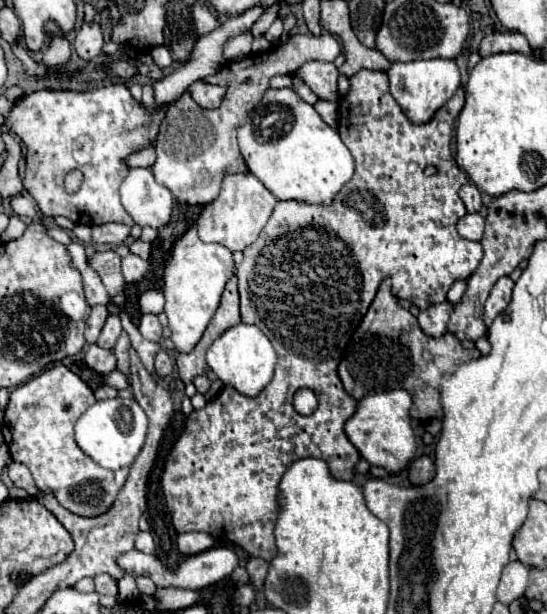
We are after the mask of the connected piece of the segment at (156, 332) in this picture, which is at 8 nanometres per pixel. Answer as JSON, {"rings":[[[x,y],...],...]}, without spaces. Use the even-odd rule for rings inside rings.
{"rings":[[[152,313],[140,317],[138,329],[140,329],[140,333],[142,333],[148,341],[156,341],[156,343],[158,343],[158,341],[162,339],[162,327],[160,327],[160,321],[158,321],[158,317],[152,315]]]}

